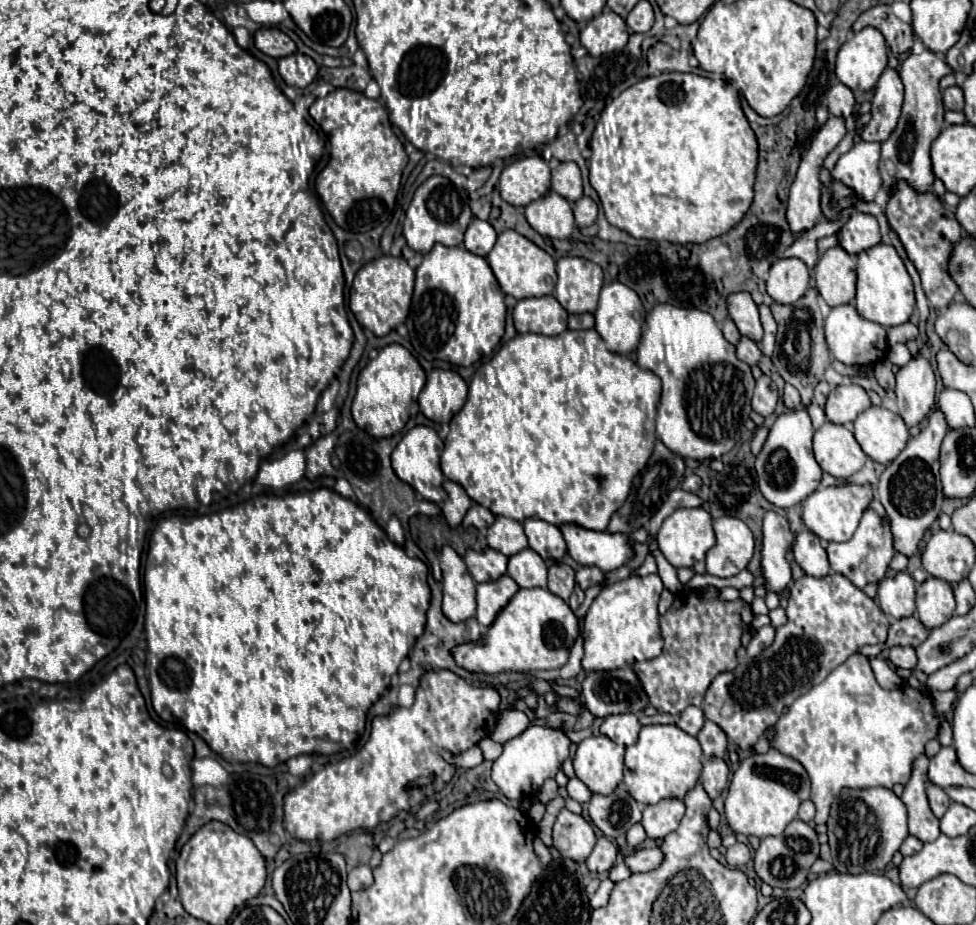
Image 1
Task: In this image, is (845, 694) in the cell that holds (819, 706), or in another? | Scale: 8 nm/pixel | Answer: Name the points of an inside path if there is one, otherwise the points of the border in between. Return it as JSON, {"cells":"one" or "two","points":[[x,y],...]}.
{"cells":"one","points":[[834,702]]}

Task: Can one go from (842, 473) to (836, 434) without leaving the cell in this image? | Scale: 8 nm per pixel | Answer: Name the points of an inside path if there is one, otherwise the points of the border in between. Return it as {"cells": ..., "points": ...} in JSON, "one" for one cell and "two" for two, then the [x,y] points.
{"cells":"one","points":[[844,472]]}

